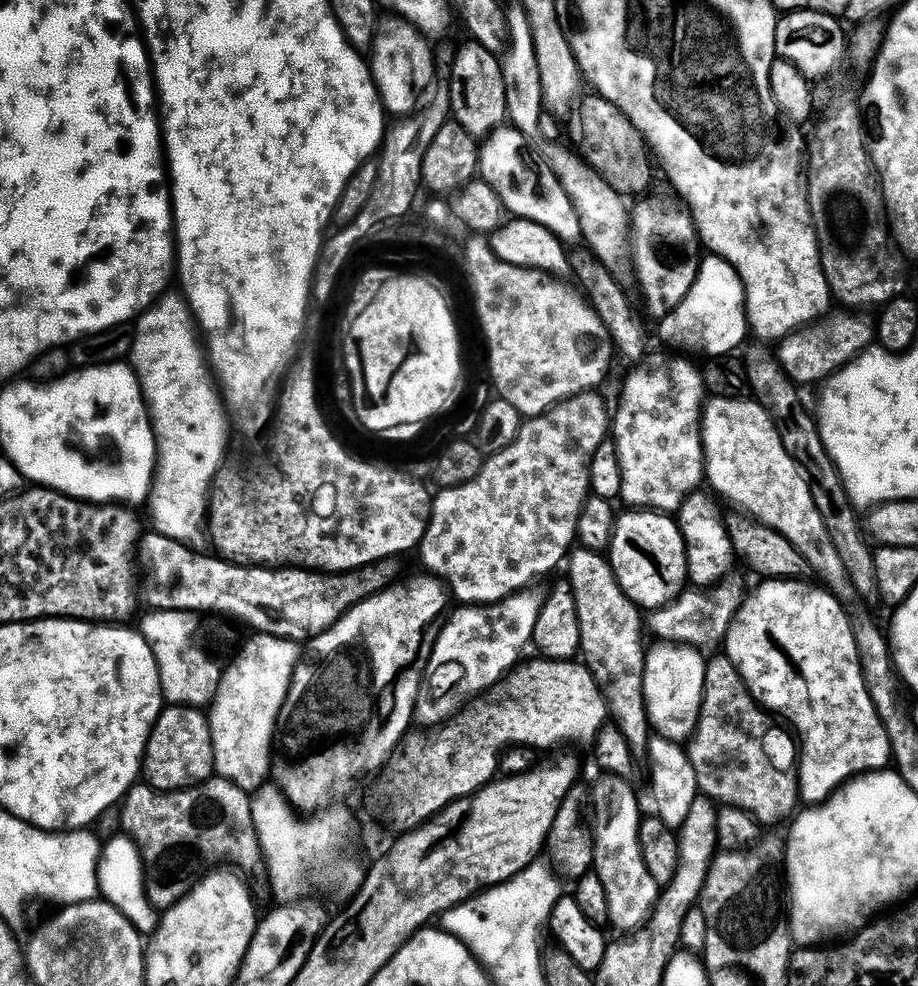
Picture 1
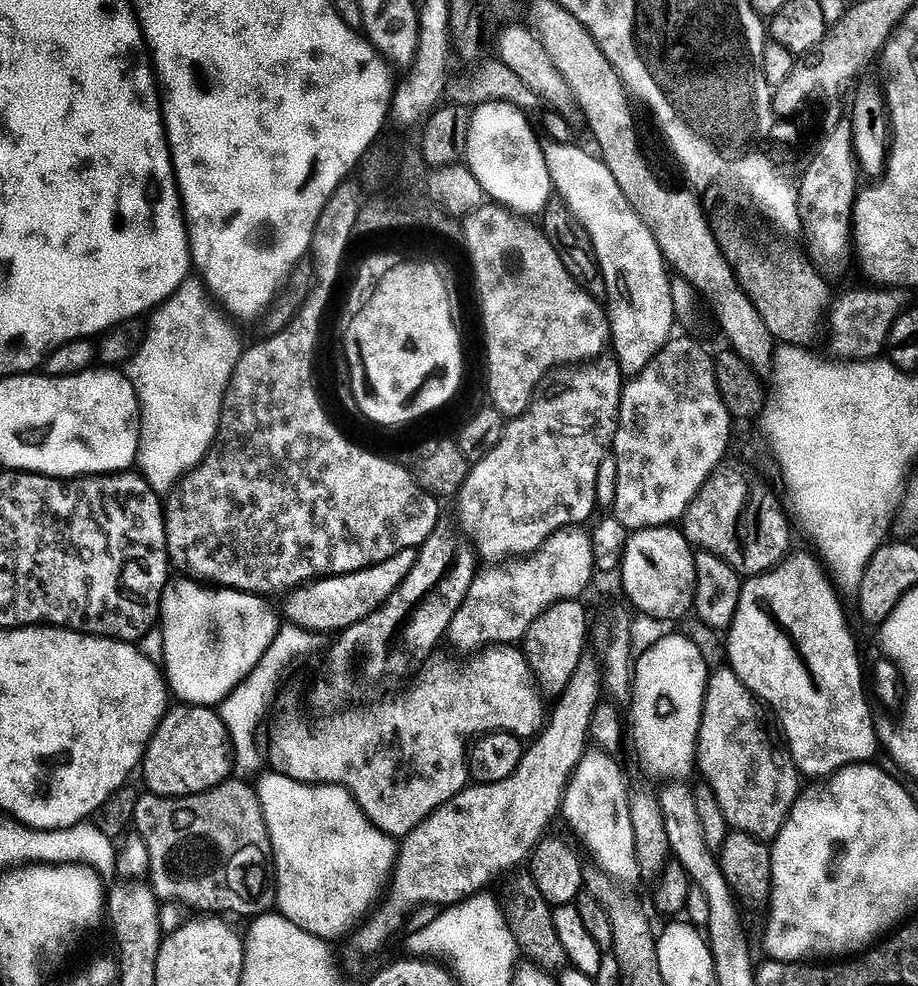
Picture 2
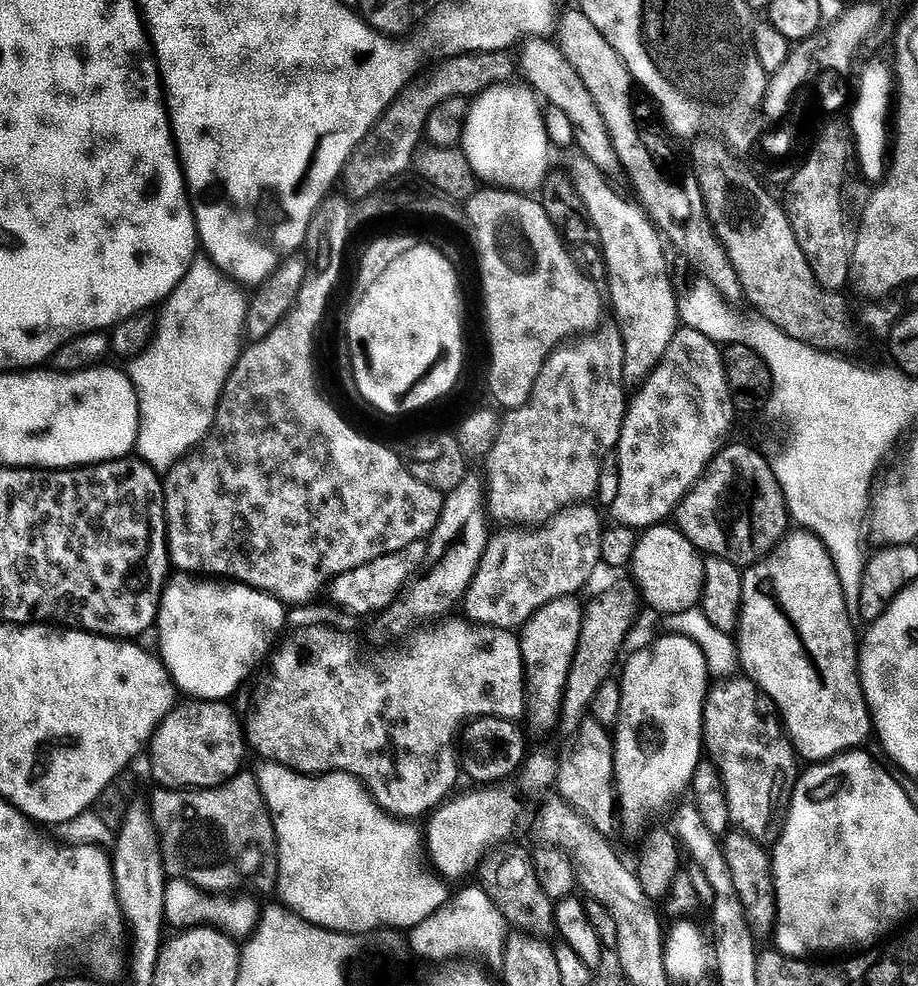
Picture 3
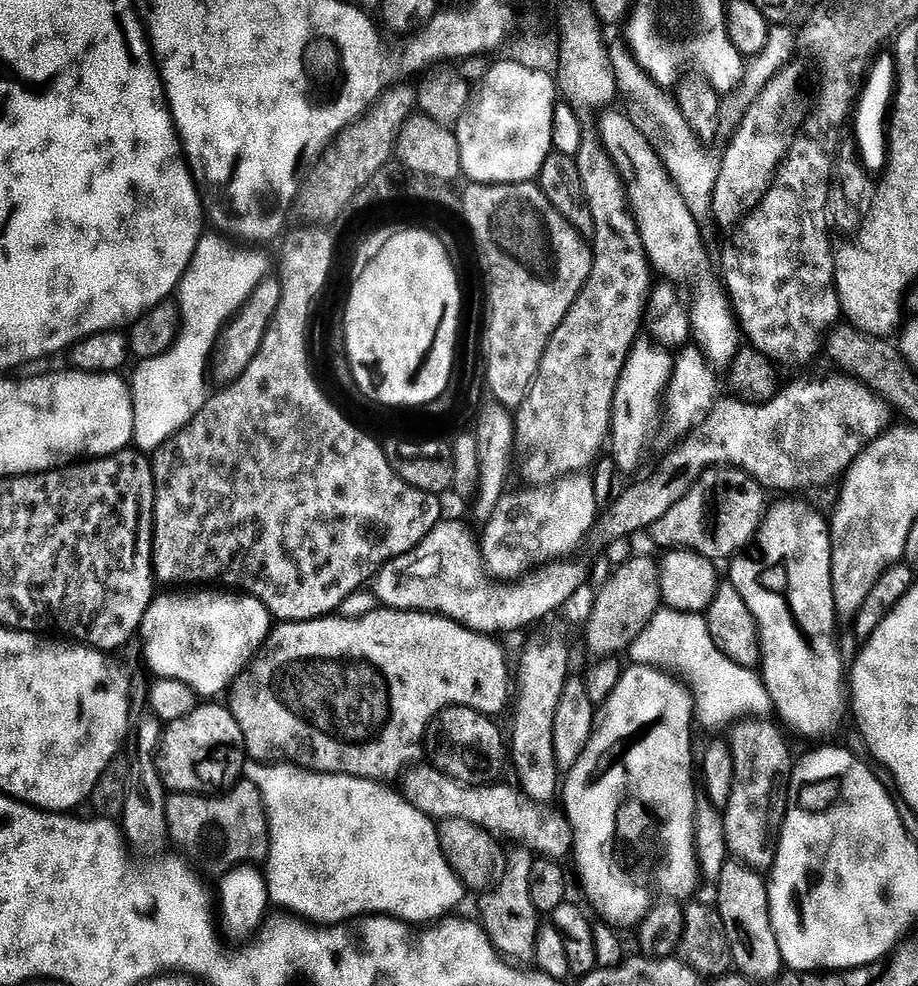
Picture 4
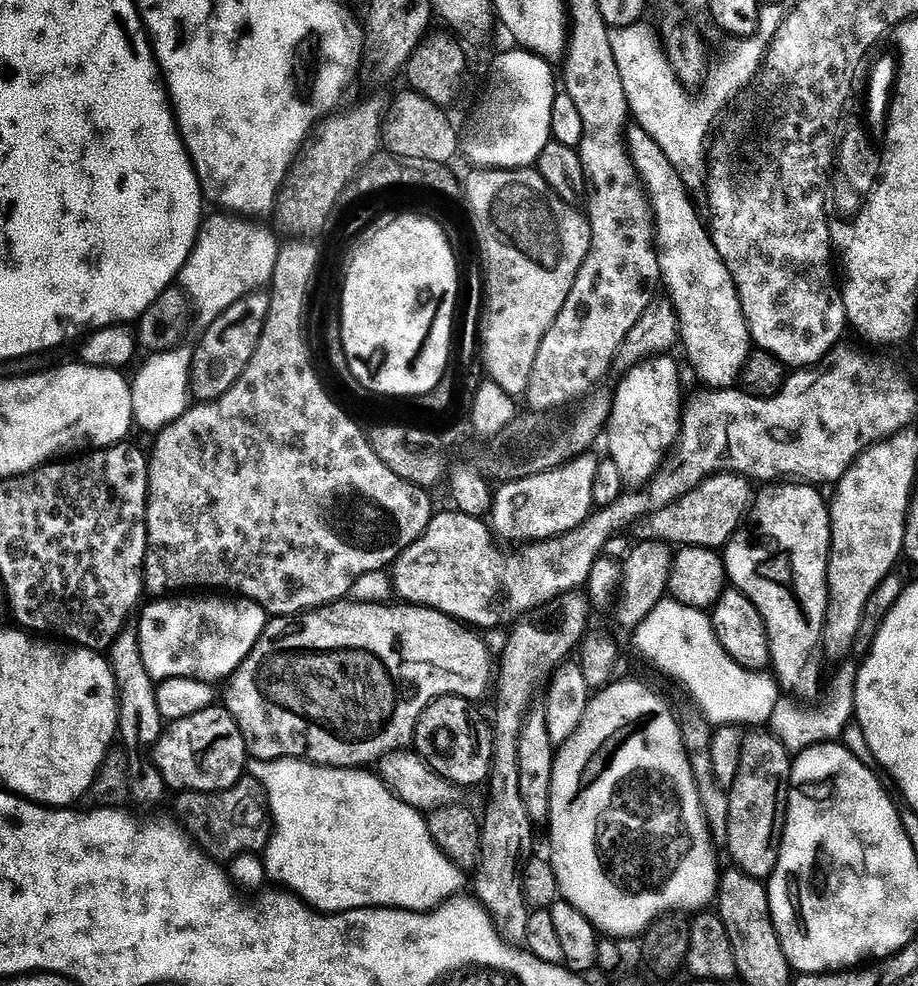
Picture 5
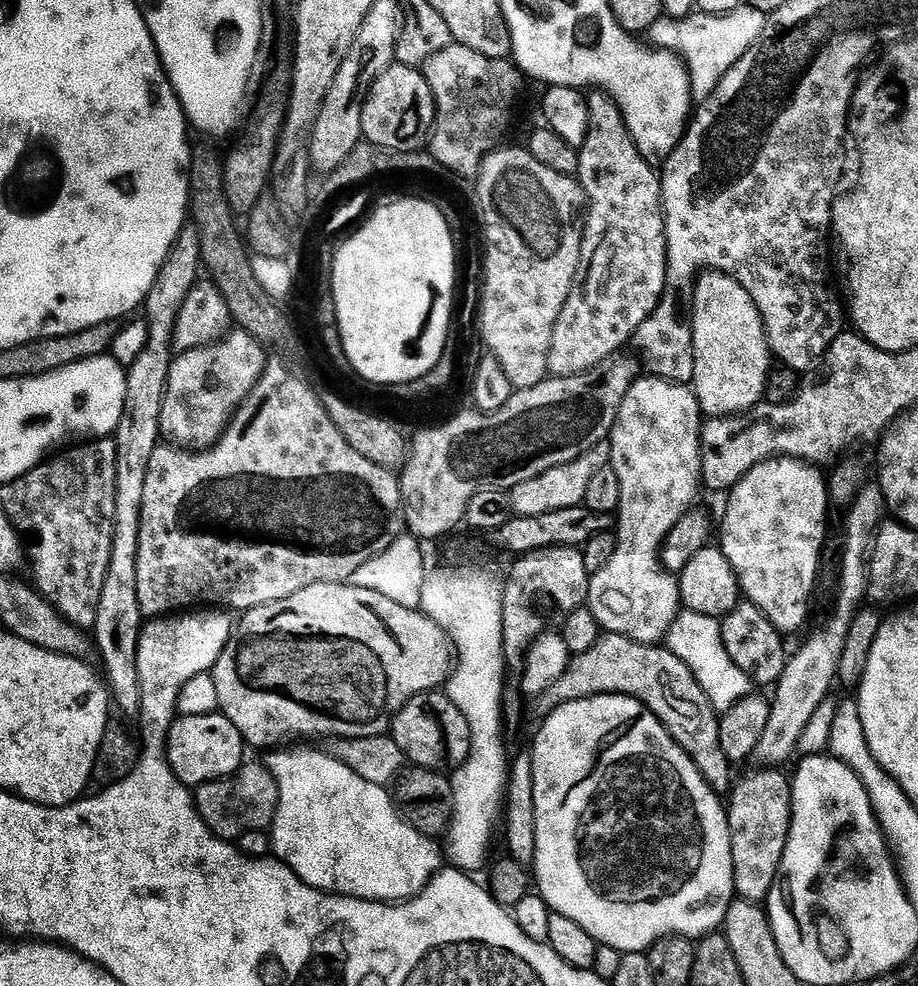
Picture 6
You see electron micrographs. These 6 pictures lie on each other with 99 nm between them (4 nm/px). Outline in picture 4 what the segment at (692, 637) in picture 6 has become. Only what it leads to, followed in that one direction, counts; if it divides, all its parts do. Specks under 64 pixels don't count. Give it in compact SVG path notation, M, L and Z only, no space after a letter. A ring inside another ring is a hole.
M661 610L632 644L632 664L664 662L669 656L688 670L687 681L694 695L694 716L704 728L720 728L741 718L764 718L773 711L772 699L763 679L753 669L743 668L731 660L714 642L707 619L694 612Z

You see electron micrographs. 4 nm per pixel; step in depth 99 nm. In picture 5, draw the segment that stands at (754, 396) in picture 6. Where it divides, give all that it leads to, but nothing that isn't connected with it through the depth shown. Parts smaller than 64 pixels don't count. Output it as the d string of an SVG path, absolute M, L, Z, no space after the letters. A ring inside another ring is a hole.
M633 123L627 129L628 152L639 172L641 181L652 201L652 215L660 212L660 227L656 233L656 253L660 263L660 279L663 287L668 287L667 295L676 310L676 319L680 322L679 339L682 348L688 351L688 360L701 380L701 385L712 390L728 390L741 379L748 358L754 351L752 336L748 333L748 320L744 317L742 302L726 262L718 254L712 242L709 229L698 212L688 224L688 212L680 216L676 204L680 196L690 192L680 192L680 184L685 181L681 170L671 164L658 143L642 128ZM664 228L676 228L676 232L664 232Z

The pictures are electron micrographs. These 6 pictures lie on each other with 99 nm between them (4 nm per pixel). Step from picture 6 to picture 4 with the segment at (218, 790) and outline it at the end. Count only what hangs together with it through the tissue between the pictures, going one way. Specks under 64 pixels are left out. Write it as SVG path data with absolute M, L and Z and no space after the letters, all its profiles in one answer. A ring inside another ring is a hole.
M241 779L223 794L193 794L181 792L167 797L166 818L171 843L180 847L185 861L201 873L209 872L221 878L234 868L244 865L260 866L268 859L270 834L268 833L268 812L264 809L264 796L248 779Z

